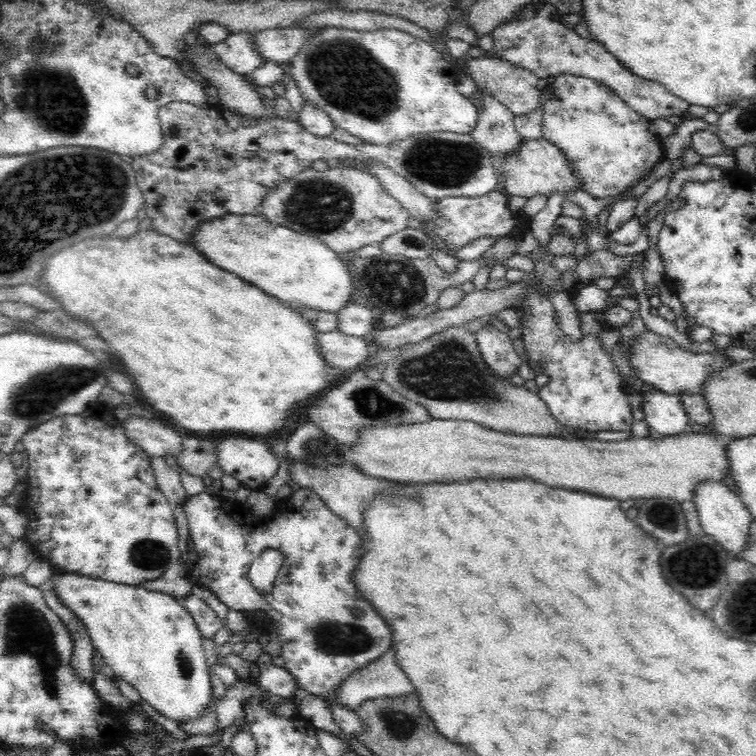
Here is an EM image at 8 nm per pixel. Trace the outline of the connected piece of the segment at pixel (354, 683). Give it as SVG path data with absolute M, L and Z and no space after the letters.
M391 648L390 651L385 652L380 658L352 672L348 676L348 680L344 680L335 692L335 699L332 699L328 704L330 706L340 704L344 708L355 710L365 700L405 695L414 690L414 685L410 683L410 679L406 677L406 673L401 670L395 652Z

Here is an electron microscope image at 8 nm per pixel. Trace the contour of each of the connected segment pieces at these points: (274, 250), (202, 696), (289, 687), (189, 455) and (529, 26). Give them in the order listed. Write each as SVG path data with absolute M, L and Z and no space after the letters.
M228 213L214 220L202 221L191 240L212 264L294 309L308 307L336 313L350 304L354 280L348 258L340 258L320 239L270 222L260 213Z
M62 570L54 572L49 585L53 585L54 592L62 604L85 624L102 663L110 666L120 679L135 688L152 708L178 724L184 724L188 719L203 715L205 708L214 698L202 649L203 638L193 616L180 600L164 592L137 585Z
M265 651L256 661L261 672L261 678L257 684L270 695L280 696L282 700L292 698L296 688L300 687L294 676L290 675L284 667L274 665L272 657Z
M204 436L201 438L184 438L182 450L177 454L178 467L184 471L196 476L198 479L217 475L218 457L215 453L215 442L207 440Z
M544 2L535 11L533 18L504 22L491 32L494 39L493 52L500 59L527 68L543 83L562 73L593 78L610 87L630 108L651 121L666 116L687 115L688 101L674 96L663 84L646 80L632 74L616 56L612 56L598 41L589 41L578 36L574 29L566 27L551 15L557 12L555 6Z

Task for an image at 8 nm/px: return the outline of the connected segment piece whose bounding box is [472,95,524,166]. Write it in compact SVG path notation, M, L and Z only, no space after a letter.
M484 95L481 102L482 110L472 136L491 152L499 166L499 158L515 153L524 138L515 129L515 114L506 105L490 95Z

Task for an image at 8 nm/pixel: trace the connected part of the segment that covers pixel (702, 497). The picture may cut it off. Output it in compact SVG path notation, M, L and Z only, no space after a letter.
M706 479L697 484L693 502L696 505L701 532L712 536L716 543L724 547L728 551L730 560L741 559L739 554L750 542L750 525L754 523L754 520L732 485Z

